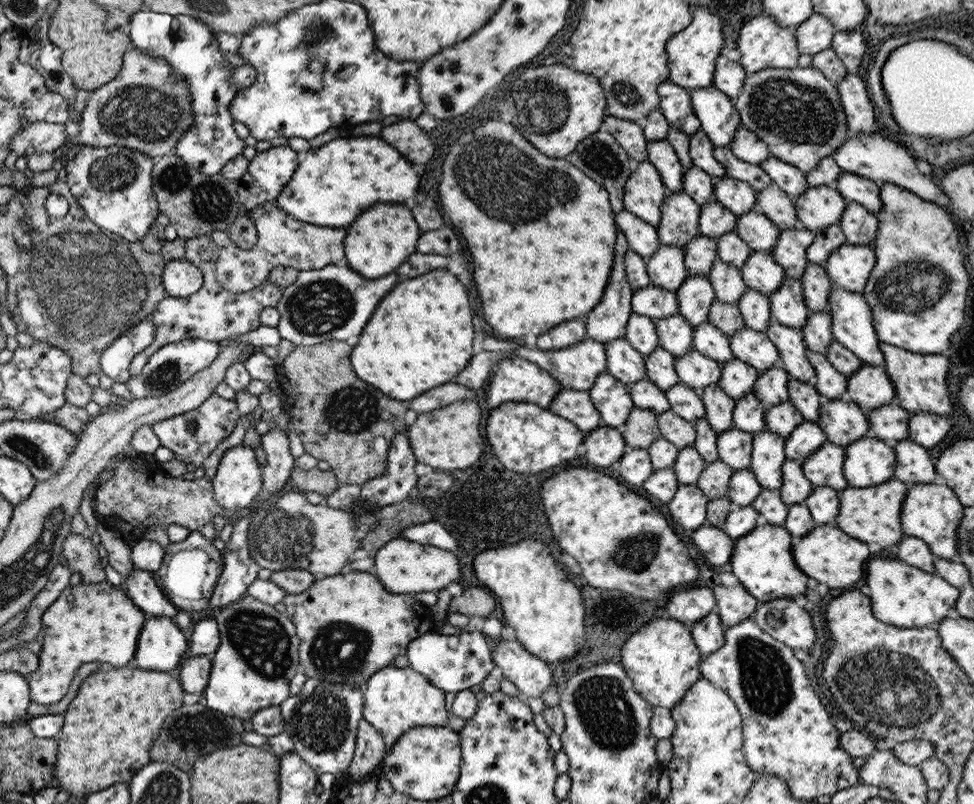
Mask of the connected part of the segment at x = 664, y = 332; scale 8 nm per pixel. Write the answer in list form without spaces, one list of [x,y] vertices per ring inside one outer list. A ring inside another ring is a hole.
[[[679,314],[667,318],[651,319],[657,333],[658,347],[673,357],[681,357],[692,352],[693,327]]]

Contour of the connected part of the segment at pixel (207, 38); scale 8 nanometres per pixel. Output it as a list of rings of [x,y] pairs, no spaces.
[[[144,9],[131,14],[128,30],[124,31],[128,34],[132,48],[151,58],[165,60],[187,86],[193,121],[175,143],[173,154],[205,176],[219,173],[227,160],[233,160],[241,154],[245,143],[233,131],[233,118],[227,111],[239,91],[235,85],[229,85],[233,65],[223,58],[215,34],[192,16],[171,16]]]

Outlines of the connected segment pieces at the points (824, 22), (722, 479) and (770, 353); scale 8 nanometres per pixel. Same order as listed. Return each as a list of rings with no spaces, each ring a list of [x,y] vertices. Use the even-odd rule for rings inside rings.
[[[813,13],[805,22],[793,28],[799,54],[813,56],[831,46],[834,29],[823,14]]]
[[[717,458],[713,462],[703,464],[701,474],[697,478],[696,487],[704,494],[708,501],[726,497],[727,484],[729,484],[731,474],[731,468]]]
[[[741,328],[728,337],[728,346],[735,359],[758,372],[769,370],[771,366],[780,366],[779,354],[764,333]]]

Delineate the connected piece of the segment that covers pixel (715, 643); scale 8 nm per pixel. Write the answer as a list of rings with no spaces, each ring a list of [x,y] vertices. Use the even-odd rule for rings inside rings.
[[[715,610],[705,614],[699,622],[695,622],[689,628],[690,635],[701,657],[709,656],[717,648],[723,646],[723,630],[724,627]]]

